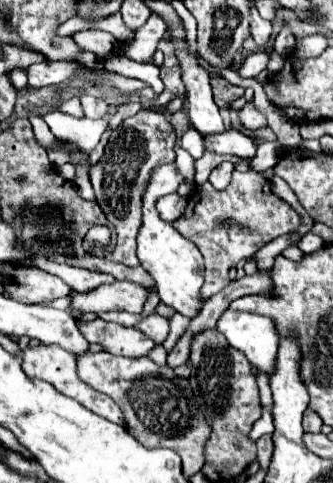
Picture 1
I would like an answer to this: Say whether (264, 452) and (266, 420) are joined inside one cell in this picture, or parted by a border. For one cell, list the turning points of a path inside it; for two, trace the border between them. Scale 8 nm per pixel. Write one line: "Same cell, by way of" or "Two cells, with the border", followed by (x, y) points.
Two cells, with the border (255, 443), (266, 434), (272, 435)

